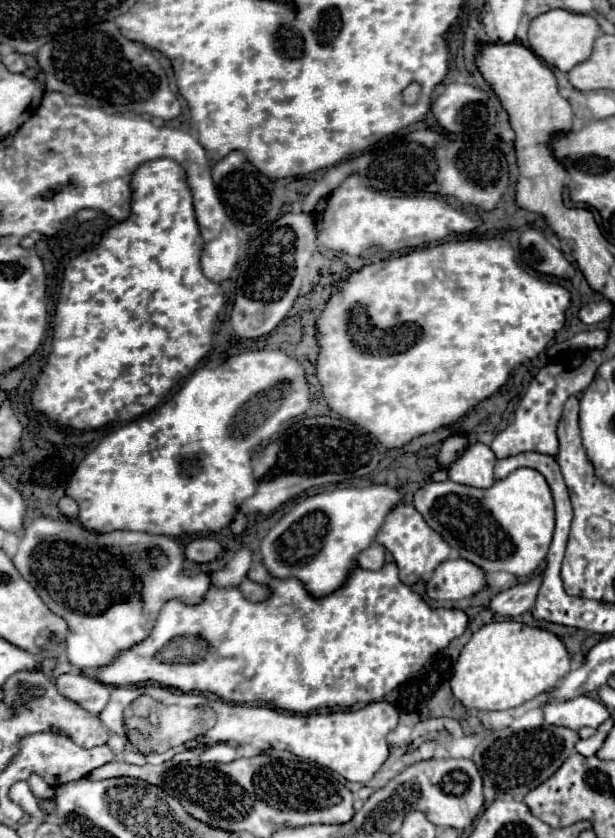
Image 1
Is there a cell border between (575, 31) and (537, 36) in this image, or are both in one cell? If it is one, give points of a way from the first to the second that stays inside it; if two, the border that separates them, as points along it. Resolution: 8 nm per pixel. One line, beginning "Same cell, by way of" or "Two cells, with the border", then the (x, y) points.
Same cell, by way of (556, 33)

